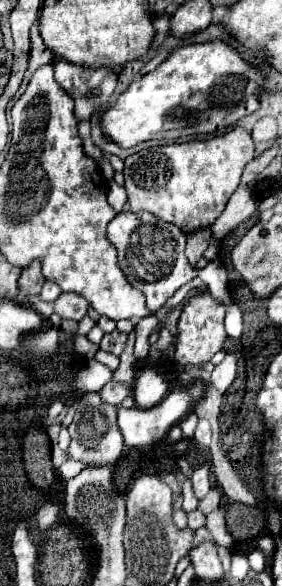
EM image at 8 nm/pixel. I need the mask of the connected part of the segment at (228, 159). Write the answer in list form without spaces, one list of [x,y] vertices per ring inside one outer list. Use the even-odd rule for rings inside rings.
[[[235,128],[209,140],[191,140],[183,144],[151,146],[151,148],[145,148],[127,156],[123,176],[125,176],[125,190],[129,196],[131,212],[147,210],[159,220],[175,224],[185,234],[191,234],[201,228],[209,228],[225,210],[231,194],[237,190],[245,164],[253,160],[253,150],[255,150],[255,144],[251,140],[251,134],[243,128]]]

